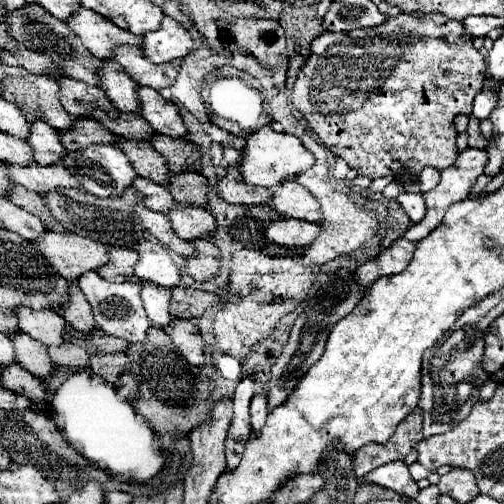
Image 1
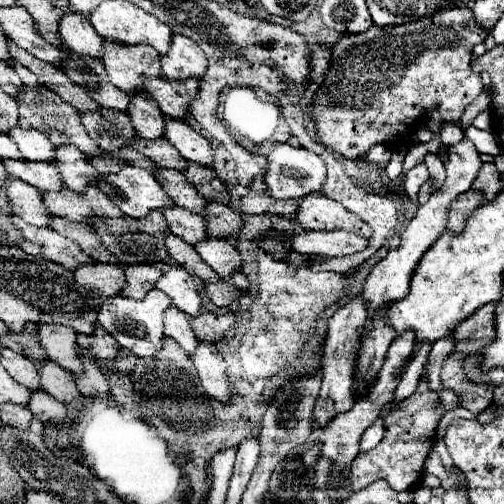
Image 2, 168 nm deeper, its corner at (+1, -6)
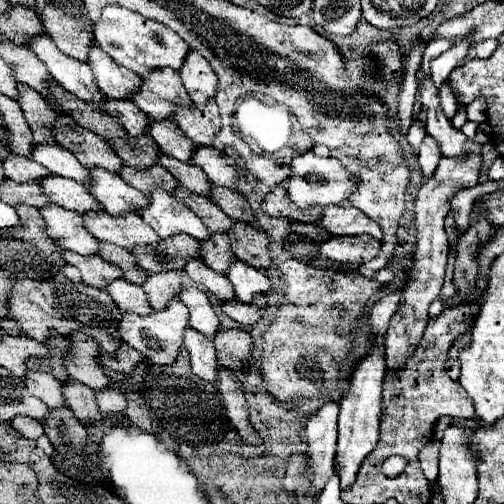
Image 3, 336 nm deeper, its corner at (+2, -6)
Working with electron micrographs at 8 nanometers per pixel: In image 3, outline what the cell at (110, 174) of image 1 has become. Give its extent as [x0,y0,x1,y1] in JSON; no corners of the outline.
[143,190,209,240]

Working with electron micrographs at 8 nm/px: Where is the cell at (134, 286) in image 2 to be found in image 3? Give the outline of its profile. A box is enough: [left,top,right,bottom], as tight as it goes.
[143,272,183,310]

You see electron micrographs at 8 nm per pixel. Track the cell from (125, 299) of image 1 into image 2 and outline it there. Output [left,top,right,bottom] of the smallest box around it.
[96,288,172,356]

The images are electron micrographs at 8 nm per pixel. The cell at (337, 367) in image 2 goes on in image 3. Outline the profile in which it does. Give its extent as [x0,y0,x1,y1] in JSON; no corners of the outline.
[307,402,339,496]

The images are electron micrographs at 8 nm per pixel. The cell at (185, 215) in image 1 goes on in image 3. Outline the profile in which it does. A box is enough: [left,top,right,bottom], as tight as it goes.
[227,260,273,304]

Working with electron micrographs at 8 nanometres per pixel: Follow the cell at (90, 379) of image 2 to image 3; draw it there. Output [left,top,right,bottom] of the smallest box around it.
[95,390,127,416]

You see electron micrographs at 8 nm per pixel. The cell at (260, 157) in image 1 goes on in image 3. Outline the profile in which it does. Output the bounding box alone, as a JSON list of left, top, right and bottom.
[285,152,359,208]

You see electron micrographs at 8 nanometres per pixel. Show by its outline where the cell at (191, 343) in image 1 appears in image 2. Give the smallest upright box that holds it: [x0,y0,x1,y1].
[190,340,230,402]

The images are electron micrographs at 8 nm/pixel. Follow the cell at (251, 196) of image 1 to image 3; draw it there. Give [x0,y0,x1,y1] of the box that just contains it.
[261,184,323,224]

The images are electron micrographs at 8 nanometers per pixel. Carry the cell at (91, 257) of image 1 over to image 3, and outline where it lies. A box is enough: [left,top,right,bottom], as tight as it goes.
[107,280,153,316]

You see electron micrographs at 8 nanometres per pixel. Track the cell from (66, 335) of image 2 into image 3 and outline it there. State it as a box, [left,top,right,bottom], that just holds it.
[67,332,111,390]

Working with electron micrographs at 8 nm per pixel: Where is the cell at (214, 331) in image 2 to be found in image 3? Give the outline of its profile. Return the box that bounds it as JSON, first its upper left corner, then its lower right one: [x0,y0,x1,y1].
[213,330,253,372]

